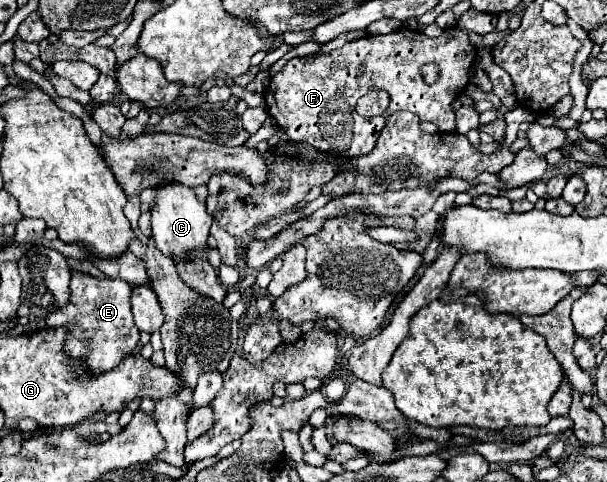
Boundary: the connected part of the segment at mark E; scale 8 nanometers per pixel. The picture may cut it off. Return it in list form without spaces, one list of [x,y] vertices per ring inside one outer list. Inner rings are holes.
[[[73,271],[71,275],[71,301],[65,311],[47,315],[47,327],[67,329],[65,355],[71,359],[71,371],[81,379],[93,379],[101,373],[113,371],[125,357],[133,355],[139,343],[139,331],[131,315],[131,293],[133,287],[123,279],[101,279],[89,273]]]

